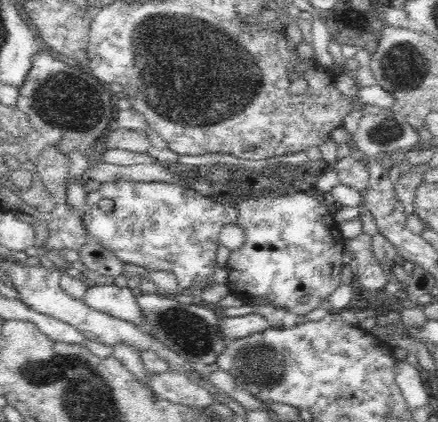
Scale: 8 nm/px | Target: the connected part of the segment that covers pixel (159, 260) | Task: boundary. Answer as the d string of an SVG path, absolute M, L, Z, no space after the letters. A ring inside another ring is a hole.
M117 180L114 182L104 183L96 186L91 186L88 190L86 197L86 205L83 216L83 223L85 224L85 230L87 231L87 236L91 241L97 242L105 246L107 251L110 251L115 257L120 257L123 263L133 263L133 265L139 265L139 267L144 267L146 270L155 270L155 271L169 271L173 273L178 281L179 287L185 289L185 291L190 291L195 288L195 285L201 283L203 279L207 279L209 275L213 273L215 269L215 259L217 247L220 245L218 238L220 237L220 232L222 228L236 223L238 217L238 211L236 206L232 207L228 203L221 203L217 200L217 197L210 197L201 195L195 190L187 188L181 183L167 183L160 181L152 181L145 183L133 183L125 180ZM101 199L113 199L114 207L110 212L105 212L99 207Z

